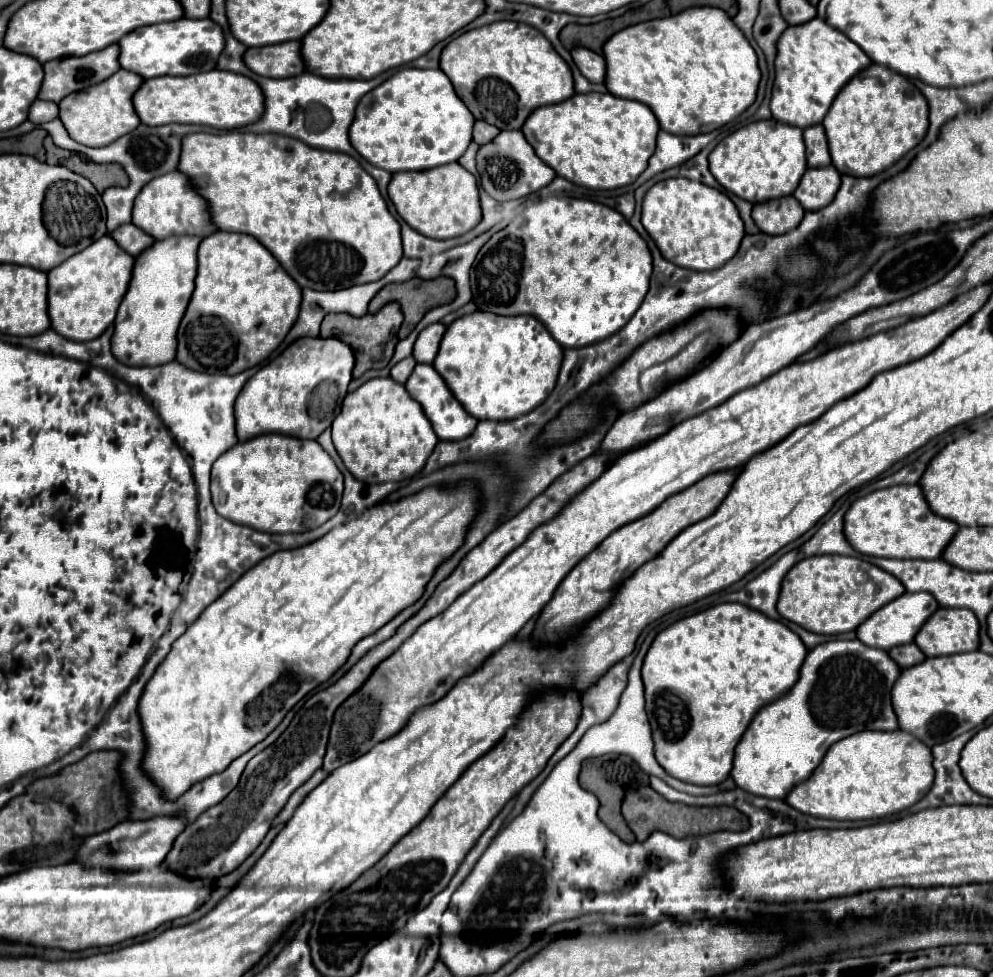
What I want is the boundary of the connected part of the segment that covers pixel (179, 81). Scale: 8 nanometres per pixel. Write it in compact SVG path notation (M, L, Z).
M209 70L191 76L159 76L149 78L133 94L133 108L145 126L161 124L203 124L219 130L231 130L251 124L261 114L261 88L247 76Z

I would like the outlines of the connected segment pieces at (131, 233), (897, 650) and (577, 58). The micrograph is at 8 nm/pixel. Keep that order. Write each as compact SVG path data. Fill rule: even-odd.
M121 224L121 228L115 228L111 232L111 238L119 244L119 248L123 248L125 252L129 252L133 256L137 256L137 252L143 252L149 244L153 244L153 238L145 232L141 232L133 224Z
M903 644L889 650L889 656L899 664L899 668L909 668L915 664L921 664L925 660L925 654L917 648L917 644Z
M573 48L571 56L587 80L591 80L595 84L601 84L605 80L605 60L601 54L597 54L589 48Z

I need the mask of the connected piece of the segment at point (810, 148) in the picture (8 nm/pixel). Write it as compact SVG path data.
M815 124L803 130L805 146L807 146L807 164L809 168L819 168L819 166L829 166L831 156L829 156L829 146L827 146L827 136L823 130L823 124Z

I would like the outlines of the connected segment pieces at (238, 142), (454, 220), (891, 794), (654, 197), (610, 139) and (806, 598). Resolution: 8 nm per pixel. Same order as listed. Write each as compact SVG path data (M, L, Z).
M195 132L181 140L179 172L191 178L193 186L207 202L211 222L219 230L255 236L289 276L311 290L341 290L383 278L403 258L399 222L387 210L377 182L361 164L343 152L309 148L305 142L283 134Z
M451 162L421 172L397 172L389 182L389 198L397 214L417 232L437 238L455 238L467 234L481 222L477 180L461 164Z
M859 732L839 740L829 748L823 762L801 784L797 784L785 802L795 810L831 820L875 820L913 806L933 784L931 750L915 736L893 732Z
M669 178L669 180L661 180L655 186L651 186L643 198L643 214L641 214L641 222L645 226L645 230L649 232L649 236L655 240L655 244L659 246L661 254L683 268L693 268L693 270L715 270L721 268L725 262L729 262L735 252L739 250L741 238L745 236L743 230L743 220L735 208L735 204L717 188L705 186L697 180L689 180L689 178Z
M589 92L573 94L565 102L537 108L529 114L521 130L537 156L541 156L557 176L585 188L613 190L635 182L645 170L653 154L659 122L651 108L641 102L617 98L609 92Z
M825 554L797 562L781 584L777 612L781 618L795 622L817 634L843 634L855 630L873 612L905 592L903 584L889 572L855 556Z

